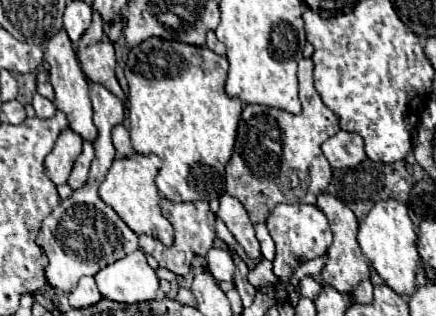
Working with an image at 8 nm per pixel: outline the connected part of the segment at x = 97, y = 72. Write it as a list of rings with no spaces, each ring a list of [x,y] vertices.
[[[108,39],[96,43],[96,45],[90,45],[90,47],[84,47],[76,53],[80,65],[82,65],[82,71],[84,75],[94,81],[94,83],[102,83],[104,87],[108,87],[118,99],[126,101],[126,95],[124,91],[120,89],[118,85],[118,79],[114,75],[114,69],[116,69],[116,57],[114,57],[114,47]]]

